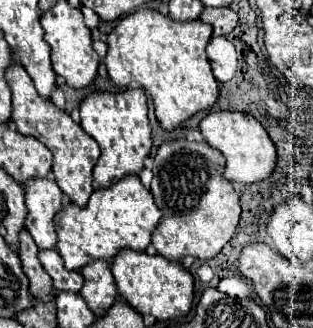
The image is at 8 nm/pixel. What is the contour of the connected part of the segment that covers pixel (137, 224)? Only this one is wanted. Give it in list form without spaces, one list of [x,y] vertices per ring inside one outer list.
[[[126,175],[110,187],[96,189],[86,207],[78,207],[72,201],[62,205],[62,211],[54,217],[58,233],[56,249],[62,255],[66,269],[72,271],[82,269],[92,259],[112,259],[124,247],[144,251],[160,217],[162,211],[154,203],[150,189],[142,185],[138,175]]]

